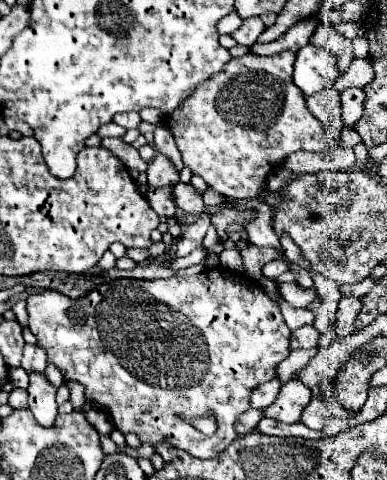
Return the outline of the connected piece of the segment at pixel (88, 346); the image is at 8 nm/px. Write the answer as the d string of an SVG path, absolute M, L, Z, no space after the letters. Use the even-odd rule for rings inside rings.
M209 268L197 276L173 276L169 280L111 280L107 284L101 284L97 288L93 288L91 292L87 292L85 296L79 298L67 298L65 294L57 292L57 290L43 290L37 294L31 294L27 298L27 312L29 312L29 330L35 334L35 338L39 340L39 346L47 352L47 362L55 364L65 380L75 380L79 384L83 384L85 388L85 400L93 400L99 406L107 408L113 420L113 426L117 426L123 434L127 432L135 432L139 436L141 442L169 442L171 446L177 446L197 458L215 458L217 454L221 454L233 440L235 440L235 422L237 416L245 410L249 410L249 396L251 392L263 384L269 382L275 376L275 366L279 362L283 362L291 352L290 337L291 330L287 328L279 306L265 294L263 286L243 274L233 274L227 272L223 268ZM207 412L213 412L217 418L217 432L213 436L205 436L199 434L193 426L183 426L181 422L185 420L193 420L199 418Z

